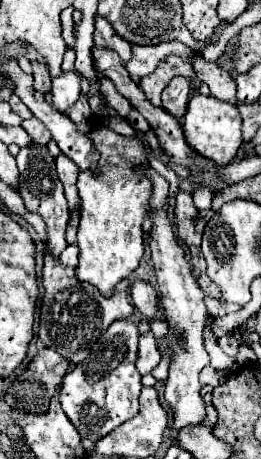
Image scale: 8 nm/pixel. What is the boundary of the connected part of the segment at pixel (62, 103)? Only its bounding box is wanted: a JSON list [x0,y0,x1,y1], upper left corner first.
[52,73,80,115]

